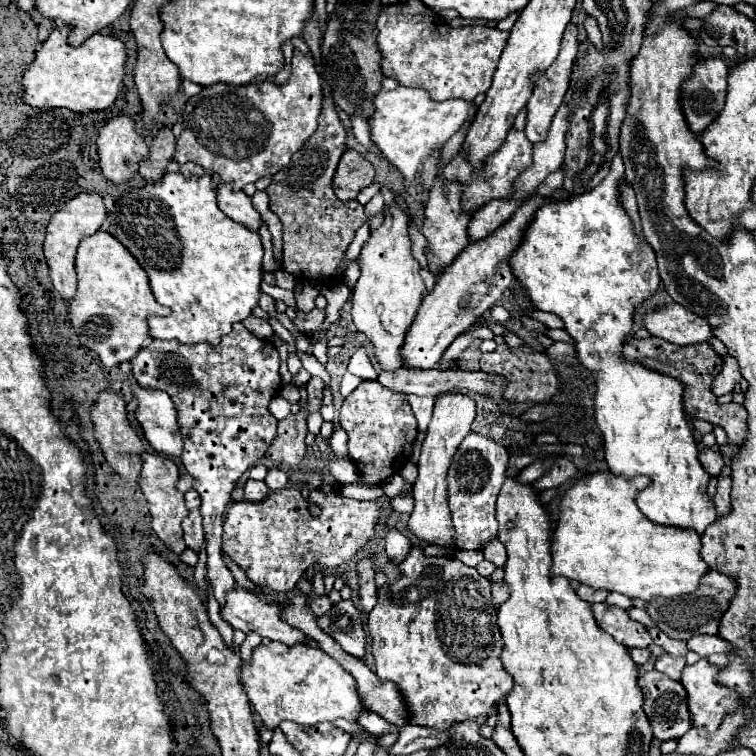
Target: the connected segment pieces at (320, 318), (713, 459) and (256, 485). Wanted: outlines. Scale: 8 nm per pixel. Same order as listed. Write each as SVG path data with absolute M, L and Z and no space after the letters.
M312 308L310 312L296 312L296 318L294 318L294 326L296 330L300 330L304 336L312 336L324 322L326 318L326 312L324 310L318 310L318 308Z
M702 448L700 454L698 454L698 460L702 462L702 468L710 474L710 476L718 476L722 466L724 466L724 460L720 456L718 450L710 450L710 448Z
M248 480L244 486L244 498L250 502L262 502L264 496L268 496L268 488L264 482L256 482L256 480Z

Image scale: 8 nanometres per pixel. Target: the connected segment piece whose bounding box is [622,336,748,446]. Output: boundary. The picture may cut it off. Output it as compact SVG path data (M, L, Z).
M630 336L626 340L626 344L622 346L622 356L626 360L634 360L634 362L640 362L642 366L654 370L654 372L660 372L660 374L666 374L666 376L672 376L676 380L682 382L684 386L684 412L688 418L700 418L700 420L706 420L714 426L722 426L728 434L728 440L732 444L742 444L744 442L744 436L746 436L746 408L744 406L736 406L734 402L730 404L724 404L724 406L718 406L716 404L716 396L712 394L710 390L710 384L712 380L720 374L722 370L722 358L712 350L710 344L690 344L690 346L674 346L666 340L660 340L660 338L654 338L654 336L648 336L644 340L638 340L634 336Z

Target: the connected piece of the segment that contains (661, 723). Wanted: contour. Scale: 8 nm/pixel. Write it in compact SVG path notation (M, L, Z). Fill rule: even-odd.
M650 670L638 676L638 686L644 694L644 712L654 728L656 740L682 738L692 728L686 690L680 682L670 680L658 670Z

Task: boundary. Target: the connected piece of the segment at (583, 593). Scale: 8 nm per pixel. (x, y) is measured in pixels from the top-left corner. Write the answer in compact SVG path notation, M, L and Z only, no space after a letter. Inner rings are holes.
M580 586L578 590L576 590L576 594L584 600L584 602L588 602L588 604L596 604L596 602L604 602L606 600L606 596L610 594L610 592L604 592L604 590L594 590L594 588L590 588L590 586Z

